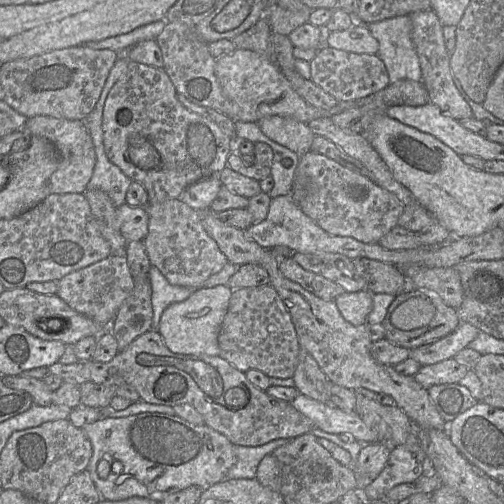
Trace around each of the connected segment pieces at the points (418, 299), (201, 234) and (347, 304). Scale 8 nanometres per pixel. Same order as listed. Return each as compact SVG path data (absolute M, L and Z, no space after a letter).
M414 296L402 302L391 313L392 324L402 330L428 325L435 316L435 306L425 296Z
M180 198L145 206L148 214L148 233L143 239L146 253L155 266L175 286L198 288L211 275L219 272L228 259L217 243L205 231L200 212L192 209Z
M368 289L343 292L334 299L343 318L354 326L363 326L373 309L373 293Z

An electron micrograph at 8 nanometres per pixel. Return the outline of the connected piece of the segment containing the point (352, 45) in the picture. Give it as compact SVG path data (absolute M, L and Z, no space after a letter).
M366 25L326 33L324 42L331 48L357 54L377 54L379 50L378 41L370 34Z

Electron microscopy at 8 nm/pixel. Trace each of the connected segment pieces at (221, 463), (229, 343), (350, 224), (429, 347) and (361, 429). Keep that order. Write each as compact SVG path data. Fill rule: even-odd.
M143 412L122 418L102 418L80 429L83 429L92 444L92 456L87 470L104 500L142 497L161 502L167 496L190 486L205 490L227 479L229 469L236 462L234 444L227 437L206 424L192 424L177 415ZM101 460L111 461L111 472L107 478L98 475L97 466Z
M271 285L232 290L218 333L219 356L242 372L255 369L268 377L292 379L300 345L291 315Z
M307 152L300 156L297 174L306 174L313 183L313 192L309 192L297 204L327 233L352 237L364 243L378 243L398 225L405 205L393 193L370 178L342 166L335 160L316 152Z
M461 322L449 335L411 350L410 358L421 366L454 358L458 352L468 347L479 332L480 330L472 324Z
M300 394L290 402L311 420L314 428L338 435L345 442L379 443L378 434L371 430L358 413L345 412L330 403L322 403Z

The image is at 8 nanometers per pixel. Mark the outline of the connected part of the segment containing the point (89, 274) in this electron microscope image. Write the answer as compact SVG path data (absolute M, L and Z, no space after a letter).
M111 254L105 259L67 274L57 281L57 284L56 295L69 307L102 326L108 326L111 331L111 322L119 307L130 296L135 281L126 257Z

